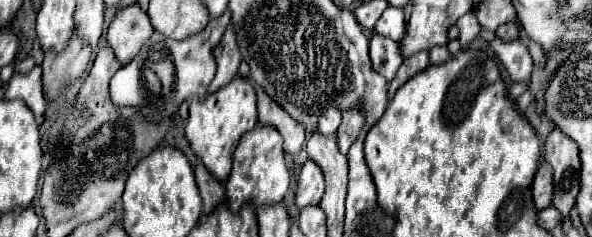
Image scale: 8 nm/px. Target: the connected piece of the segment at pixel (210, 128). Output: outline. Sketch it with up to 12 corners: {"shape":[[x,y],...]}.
{"shape":[[236,75],[192,99],[186,139],[226,181],[240,137],[254,129],[256,89]]}

